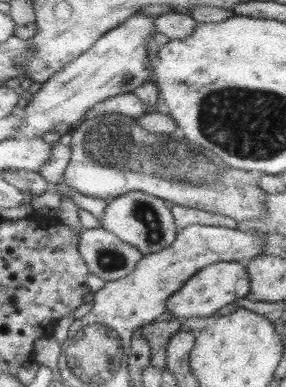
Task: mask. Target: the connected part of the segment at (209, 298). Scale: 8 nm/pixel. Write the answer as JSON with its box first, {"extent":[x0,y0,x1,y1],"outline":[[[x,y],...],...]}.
{"extent":[166,262,251,320],"outline":[[[237,262],[214,263],[193,274],[178,292],[168,297],[166,308],[174,320],[189,317],[210,317],[226,304],[244,298],[251,292],[250,277],[246,268]]]}

